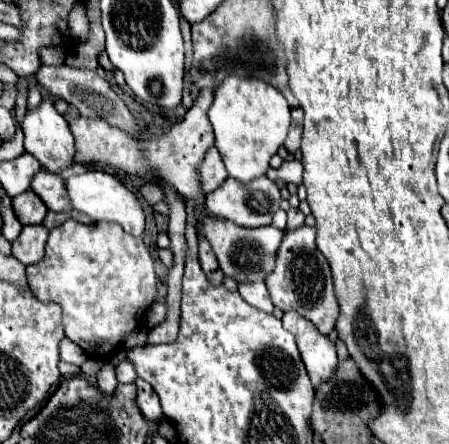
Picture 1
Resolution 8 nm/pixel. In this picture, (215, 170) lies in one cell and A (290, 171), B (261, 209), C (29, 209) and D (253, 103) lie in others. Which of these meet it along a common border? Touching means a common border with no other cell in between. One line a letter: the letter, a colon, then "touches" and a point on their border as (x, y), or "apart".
A: apart
B: touches (217, 187)
C: apart
D: touches (222, 159)

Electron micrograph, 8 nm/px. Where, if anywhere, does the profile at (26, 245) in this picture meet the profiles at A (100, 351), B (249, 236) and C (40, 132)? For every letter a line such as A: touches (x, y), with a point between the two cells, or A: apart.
A: touches (44, 252)
B: apart
C: apart

